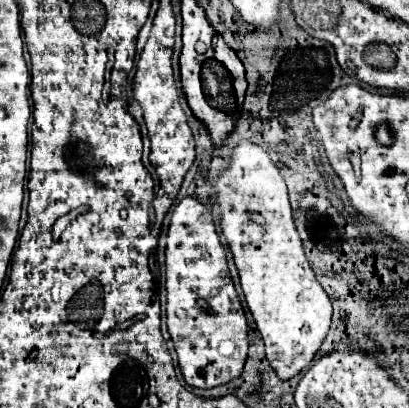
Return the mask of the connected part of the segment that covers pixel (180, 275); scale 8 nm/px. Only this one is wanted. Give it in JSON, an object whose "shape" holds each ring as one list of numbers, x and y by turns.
{"shape":[[185,197,173,211,167,249,167,327,179,357,183,379,201,389,223,385,241,375,247,359,247,321,235,293,225,247,219,241,211,211]]}

